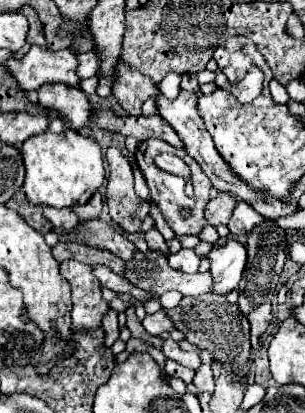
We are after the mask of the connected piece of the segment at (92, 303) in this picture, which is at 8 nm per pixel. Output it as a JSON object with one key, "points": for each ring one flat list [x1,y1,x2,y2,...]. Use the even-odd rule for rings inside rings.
{"points":[[66,260,60,264,60,274,72,286,72,330,96,328,108,310,102,300,100,282,92,274,92,266]]}

